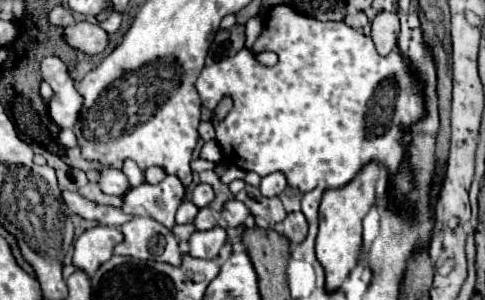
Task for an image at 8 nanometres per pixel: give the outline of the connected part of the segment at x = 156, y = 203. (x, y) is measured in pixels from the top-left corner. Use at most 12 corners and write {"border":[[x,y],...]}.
{"border":[[176,175],[122,195],[125,213],[148,215],[168,229],[184,199]]}

